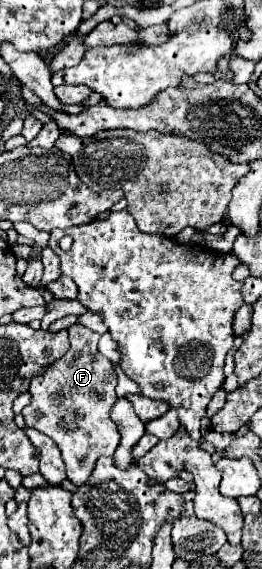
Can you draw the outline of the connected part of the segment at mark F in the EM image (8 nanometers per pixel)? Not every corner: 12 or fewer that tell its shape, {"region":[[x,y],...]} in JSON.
{"region":[[98,334],[32,376],[28,426],[50,436],[82,486],[120,434],[116,372]]}

